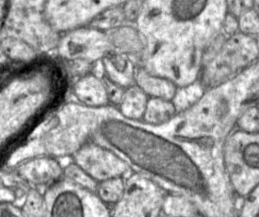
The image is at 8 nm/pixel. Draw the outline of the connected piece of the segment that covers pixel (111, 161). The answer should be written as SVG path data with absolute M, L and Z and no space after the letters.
M93 142L85 143L72 155L73 161L97 182L121 177L129 165Z

